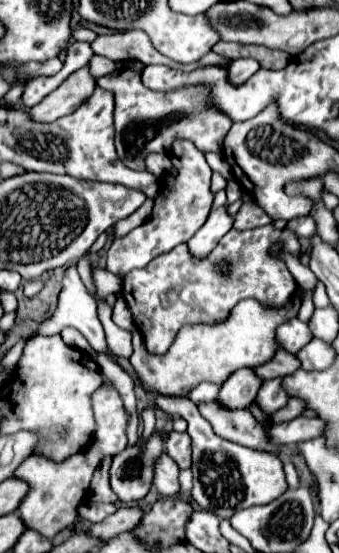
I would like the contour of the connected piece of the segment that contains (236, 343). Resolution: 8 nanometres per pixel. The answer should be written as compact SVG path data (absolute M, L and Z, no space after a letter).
M241 300L223 324L213 326L183 326L175 336L171 350L165 354L149 354L139 330L133 330L133 354L129 358L141 386L149 394L187 396L191 388L201 382L221 384L239 368L257 368L273 358L277 352L275 330L279 324L297 316L301 302L293 300L285 308L265 308L255 300Z

